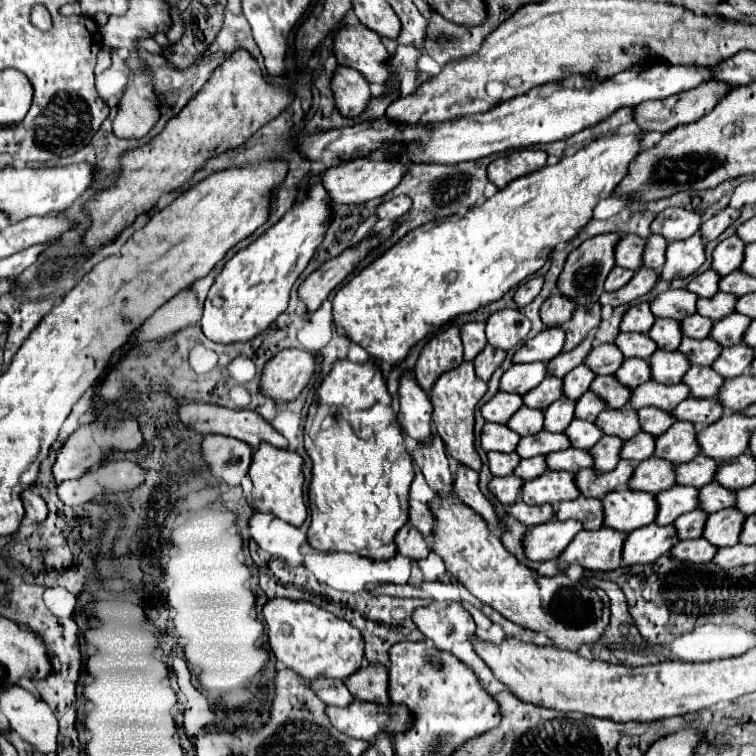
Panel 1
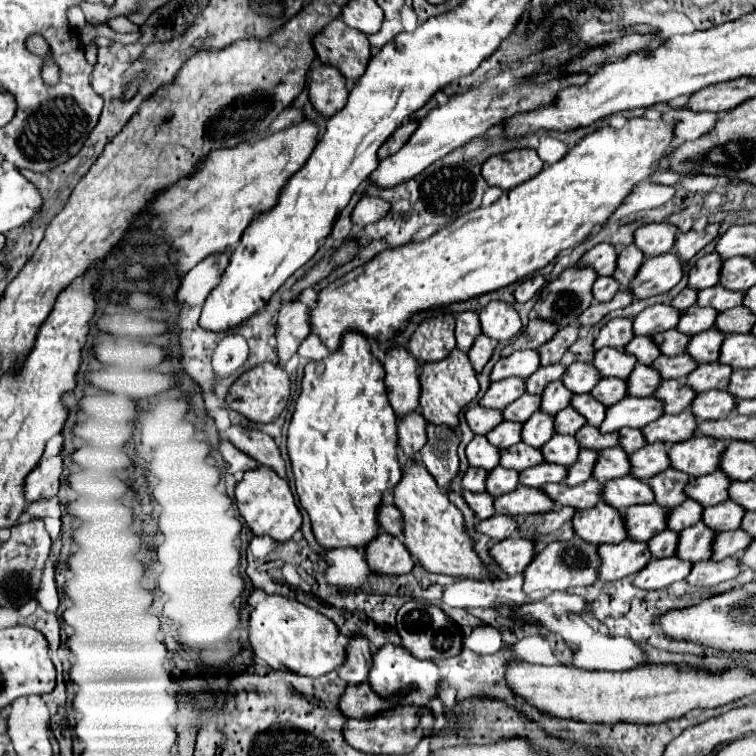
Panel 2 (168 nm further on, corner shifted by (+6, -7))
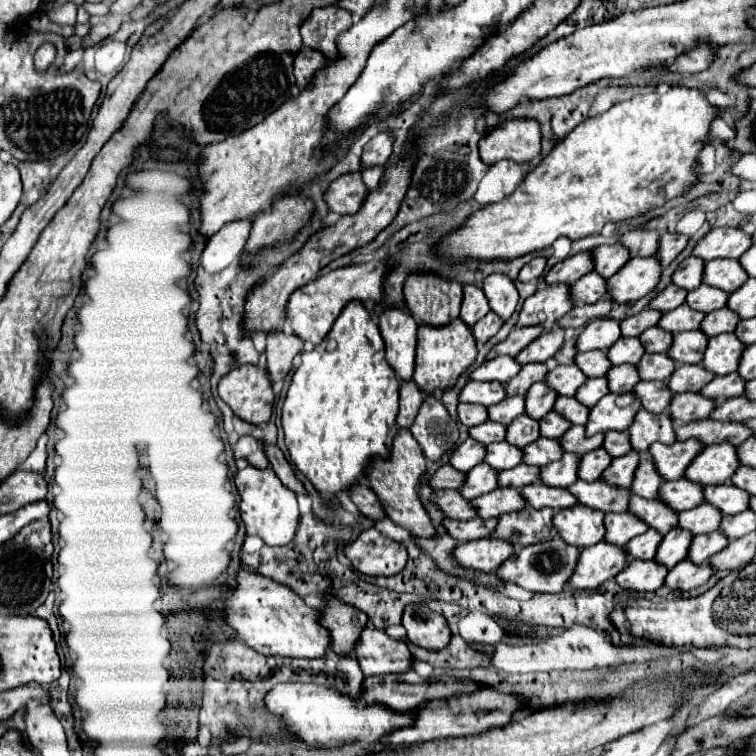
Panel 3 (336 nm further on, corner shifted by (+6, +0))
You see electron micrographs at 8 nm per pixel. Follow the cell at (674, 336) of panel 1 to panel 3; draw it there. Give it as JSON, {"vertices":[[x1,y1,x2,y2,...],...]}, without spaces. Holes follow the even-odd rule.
{"vertices":[[620,337,610,349,608,349,608,359,612,365,622,365,622,363,638,363,644,355,644,345,640,343,638,337]]}

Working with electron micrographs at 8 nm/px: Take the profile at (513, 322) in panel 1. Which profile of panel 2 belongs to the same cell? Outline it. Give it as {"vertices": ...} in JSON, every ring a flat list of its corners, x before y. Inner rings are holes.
{"vertices":[[492,300,482,308,480,322,482,322,482,332,500,342,518,336,522,328,518,312,510,304,500,300]]}

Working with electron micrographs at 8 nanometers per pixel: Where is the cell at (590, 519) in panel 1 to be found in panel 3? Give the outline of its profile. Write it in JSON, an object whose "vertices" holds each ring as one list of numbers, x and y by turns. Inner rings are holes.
{"vertices":[[528,505,518,513,514,511,500,517,500,523,496,525,492,537,508,539,516,545,516,551,520,551,526,545,558,537,556,529,552,529,552,517,552,509,532,509]]}

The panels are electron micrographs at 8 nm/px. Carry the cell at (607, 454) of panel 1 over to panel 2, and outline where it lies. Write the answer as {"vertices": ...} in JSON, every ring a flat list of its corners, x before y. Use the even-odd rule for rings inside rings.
{"vertices":[[580,450,578,460,574,462,574,466,568,468,568,476,566,476,564,484,566,486,584,484,592,476,592,466,596,462,596,456,598,456,598,452,584,452,584,450]]}

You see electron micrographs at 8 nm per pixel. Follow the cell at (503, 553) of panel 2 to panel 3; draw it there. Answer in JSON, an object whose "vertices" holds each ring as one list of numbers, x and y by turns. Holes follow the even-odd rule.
{"vertices":[[484,537,458,545,452,555,464,567,490,573,496,571,512,553,514,545,508,545,508,541,492,541,492,537]]}

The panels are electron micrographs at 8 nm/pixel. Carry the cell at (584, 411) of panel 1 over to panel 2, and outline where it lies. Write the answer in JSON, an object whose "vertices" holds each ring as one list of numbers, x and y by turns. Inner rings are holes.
{"vertices":[[570,406,554,416,554,428,558,434,574,436,580,430,580,426,584,426,584,416,580,416,578,412,572,412]]}

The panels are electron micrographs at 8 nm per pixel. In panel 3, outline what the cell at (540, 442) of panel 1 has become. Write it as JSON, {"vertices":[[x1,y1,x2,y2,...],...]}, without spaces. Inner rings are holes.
{"vertices":[[500,441,500,443,492,443,486,447,488,453,486,453,486,463,492,465,494,469,512,469,516,465,522,463,524,459,524,453,520,447,514,447,514,445,508,445,506,441]]}

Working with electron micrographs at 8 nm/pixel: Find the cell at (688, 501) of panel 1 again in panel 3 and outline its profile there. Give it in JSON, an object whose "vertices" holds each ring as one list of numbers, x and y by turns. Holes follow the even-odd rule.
{"vertices":[[606,513,604,525,606,525,604,539,620,547,628,545,628,541,634,539,636,535,642,535,644,531,648,531,648,525,644,525,640,517,632,517,632,513]]}

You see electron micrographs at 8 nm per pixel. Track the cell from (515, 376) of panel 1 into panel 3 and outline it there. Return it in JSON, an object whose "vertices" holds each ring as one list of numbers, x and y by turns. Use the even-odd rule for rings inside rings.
{"vertices":[[470,381,462,393,460,393,460,401,462,403,478,403,484,407,496,405,506,397,506,385,500,381]]}

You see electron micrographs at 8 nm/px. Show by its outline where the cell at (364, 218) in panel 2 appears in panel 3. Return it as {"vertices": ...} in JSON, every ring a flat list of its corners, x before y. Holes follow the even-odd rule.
{"vertices":[[360,173,344,175,334,181,326,193,326,201,330,209,338,215,358,213,360,205,364,205,364,197,368,197,370,189,364,185]]}

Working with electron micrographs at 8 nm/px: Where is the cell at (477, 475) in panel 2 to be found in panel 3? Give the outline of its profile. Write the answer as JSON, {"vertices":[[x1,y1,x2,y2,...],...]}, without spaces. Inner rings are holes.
{"vertices":[[444,465,440,467,434,477,432,477,432,489,440,491,440,489,460,489,460,485,464,485,464,471,452,469,452,465]]}

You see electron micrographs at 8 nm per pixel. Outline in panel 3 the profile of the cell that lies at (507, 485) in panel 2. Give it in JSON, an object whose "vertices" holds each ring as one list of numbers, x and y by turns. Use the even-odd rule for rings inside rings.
{"vertices":[[480,463,476,465,474,469,468,471,466,475,466,483,460,487,460,493,466,497,466,499,476,499,488,491,494,491,498,485,496,485,496,475,500,471,498,469,490,469,488,463]]}

